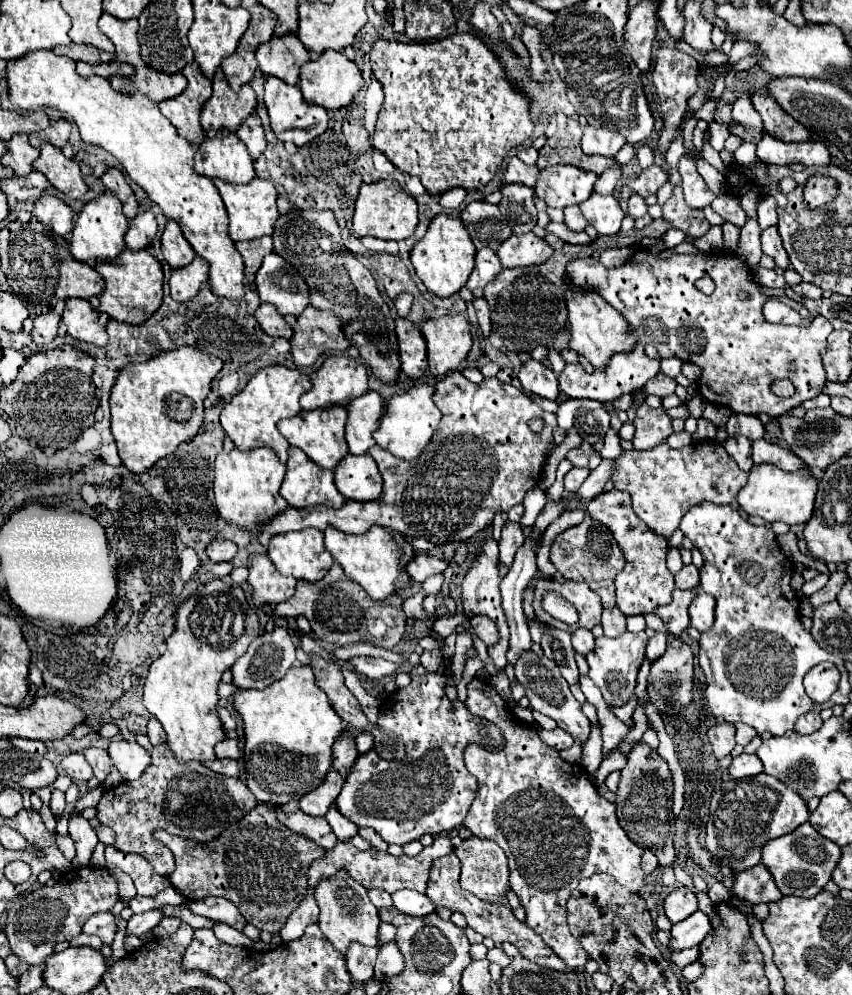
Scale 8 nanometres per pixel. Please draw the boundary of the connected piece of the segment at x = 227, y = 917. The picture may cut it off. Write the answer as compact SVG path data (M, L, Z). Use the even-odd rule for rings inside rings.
M203 898L203 900L189 900L189 908L195 914L207 916L211 920L225 922L237 930L243 930L245 918L241 918L241 912L237 906L225 898Z

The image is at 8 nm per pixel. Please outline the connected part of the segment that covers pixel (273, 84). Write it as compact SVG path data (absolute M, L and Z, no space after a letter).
M269 76L265 82L265 98L263 100L265 100L267 112L271 118L271 128L281 142L293 142L297 146L303 146L303 144L311 142L313 138L321 136L328 128L329 118L325 108L305 102L303 94L297 86L291 86L275 76Z

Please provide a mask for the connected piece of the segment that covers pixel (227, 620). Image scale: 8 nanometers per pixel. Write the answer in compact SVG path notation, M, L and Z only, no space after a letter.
M219 578L209 580L207 584L201 584L197 588L197 594L189 596L173 614L175 618L175 630L165 640L165 654L159 656L145 678L145 692L143 692L143 704L145 708L163 724L163 730L167 732L167 746L173 750L179 762L185 760L213 760L213 746L225 738L225 730L221 726L221 720L215 712L215 706L219 702L217 696L217 684L221 680L221 674L233 666L237 658L245 654L249 644L259 636L259 618L251 610L245 592L241 586L227 584Z

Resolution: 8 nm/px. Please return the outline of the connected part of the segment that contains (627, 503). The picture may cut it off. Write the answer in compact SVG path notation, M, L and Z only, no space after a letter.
M611 490L601 492L587 504L587 512L593 520L605 524L611 534L615 536L619 548L625 554L625 568L617 574L617 608L625 616L633 614L649 614L659 606L665 606L671 602L671 592L675 590L675 580L669 574L665 566L667 556L667 540L653 530L649 530L631 508L631 498L623 490Z

